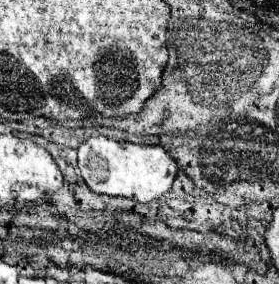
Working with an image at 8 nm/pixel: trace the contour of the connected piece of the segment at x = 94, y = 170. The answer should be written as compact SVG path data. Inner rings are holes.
M97 133L83 141L77 153L83 181L93 193L99 195L127 197L137 203L151 203L171 189L177 175L175 159L171 159L161 145L135 145L127 141L113 141Z

